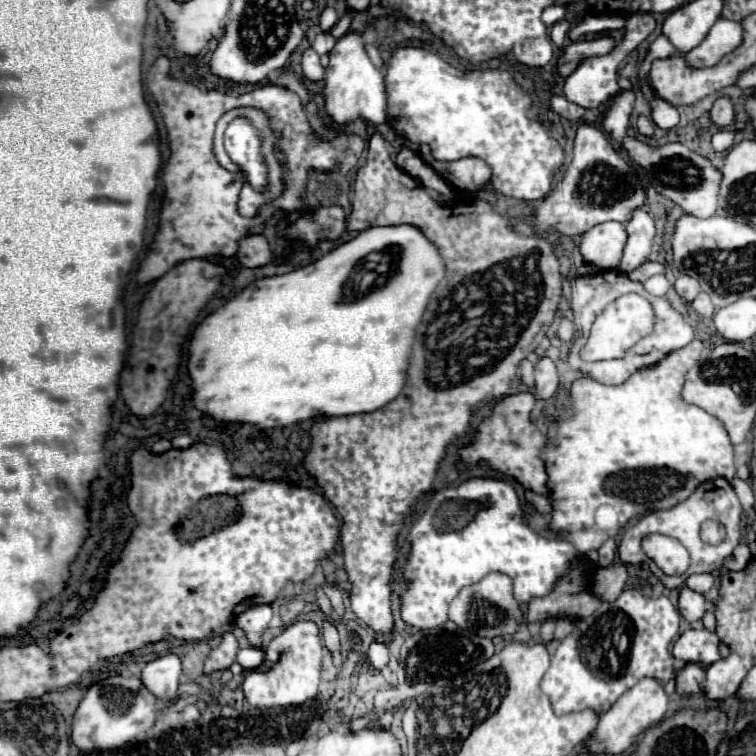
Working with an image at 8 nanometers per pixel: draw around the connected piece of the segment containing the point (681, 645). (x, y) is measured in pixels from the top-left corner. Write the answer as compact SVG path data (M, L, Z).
M687 629L677 637L671 653L677 661L711 665L721 659L719 643L717 633L709 633L707 629Z

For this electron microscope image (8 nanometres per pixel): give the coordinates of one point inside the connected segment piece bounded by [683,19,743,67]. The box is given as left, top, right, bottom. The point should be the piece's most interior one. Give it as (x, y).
(725, 36)

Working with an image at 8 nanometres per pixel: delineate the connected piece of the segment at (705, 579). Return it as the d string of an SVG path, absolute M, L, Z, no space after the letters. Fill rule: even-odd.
M691 575L687 577L687 587L697 593L707 593L715 583L713 575Z

